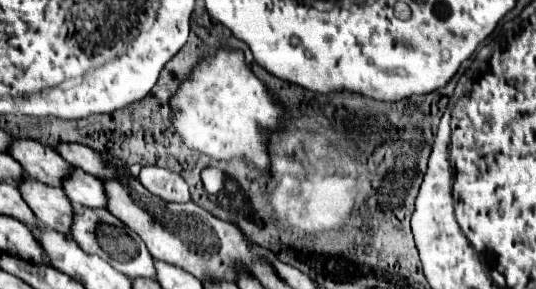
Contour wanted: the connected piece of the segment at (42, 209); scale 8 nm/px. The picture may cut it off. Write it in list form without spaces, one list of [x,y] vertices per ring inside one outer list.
[[[27,178],[19,186],[19,190],[25,202],[29,202],[29,208],[33,208],[33,214],[37,216],[37,220],[45,228],[51,228],[69,236],[71,224],[73,224],[73,204],[63,192],[63,188],[57,190],[53,186],[45,186],[43,182]]]

